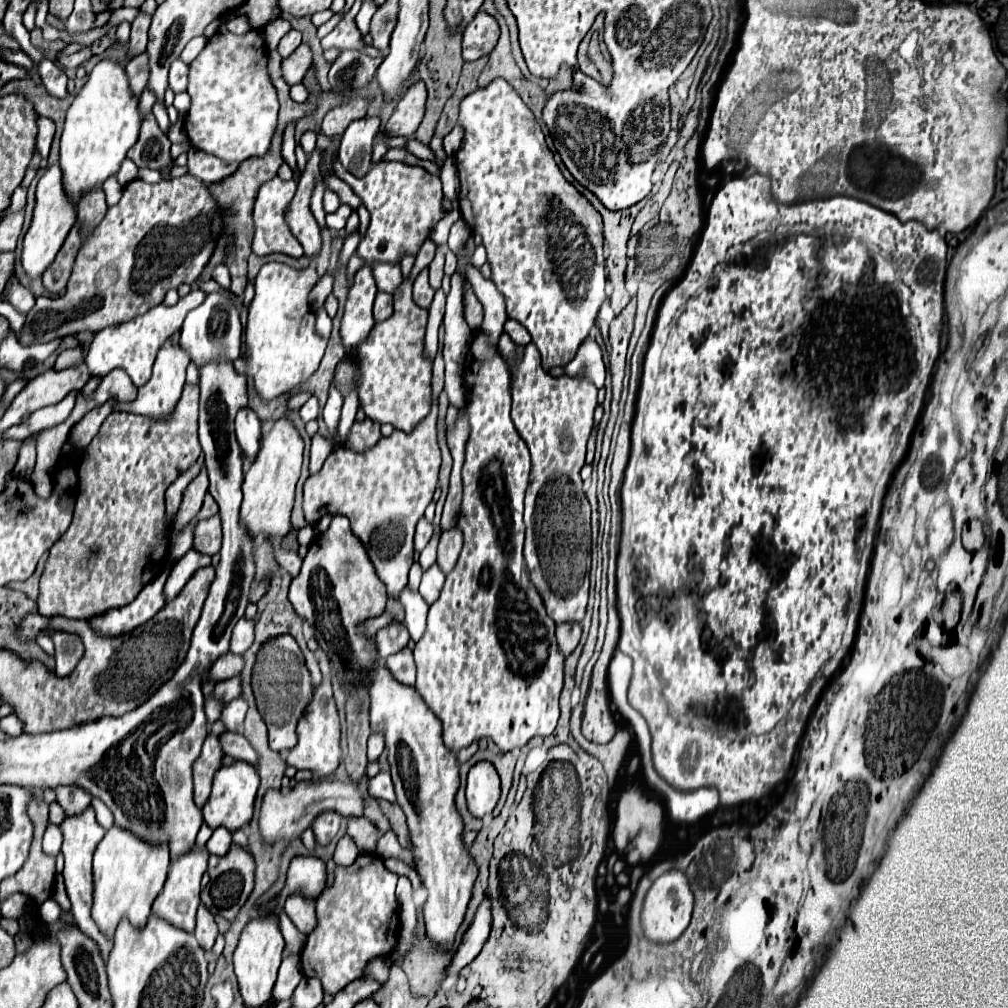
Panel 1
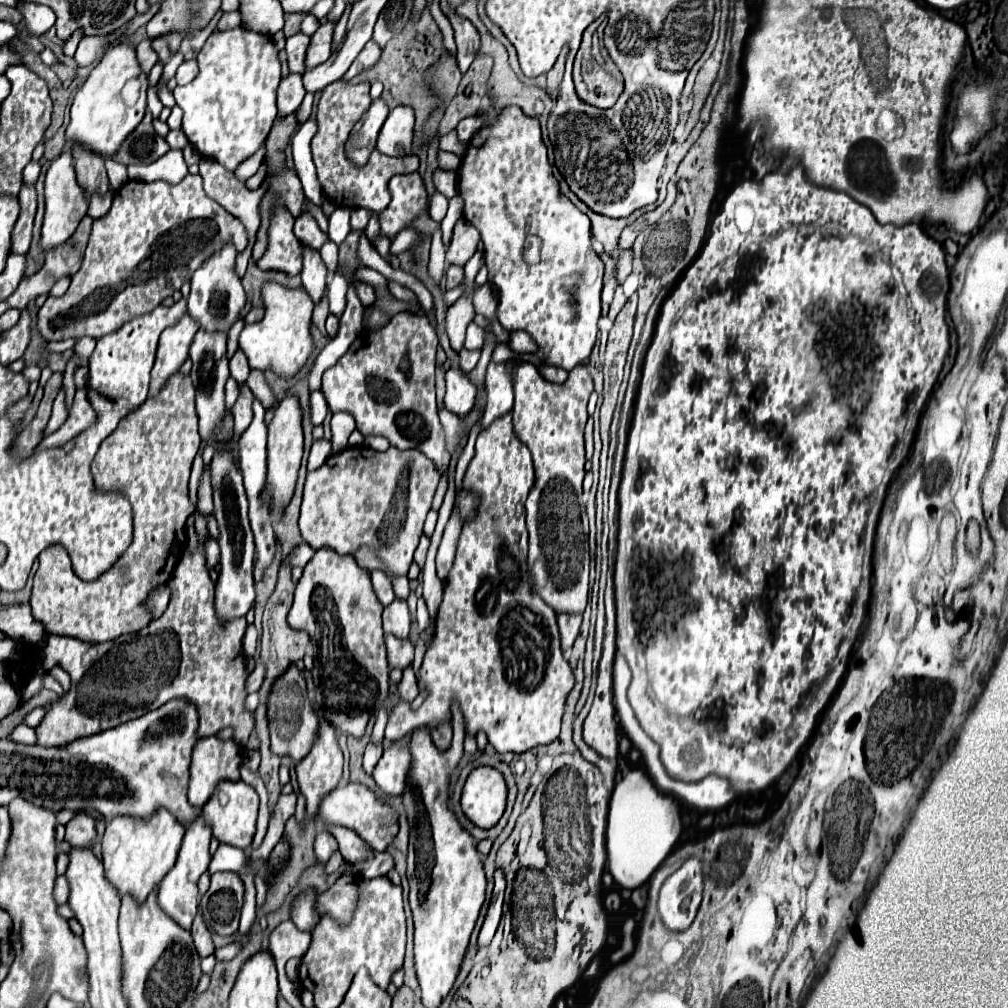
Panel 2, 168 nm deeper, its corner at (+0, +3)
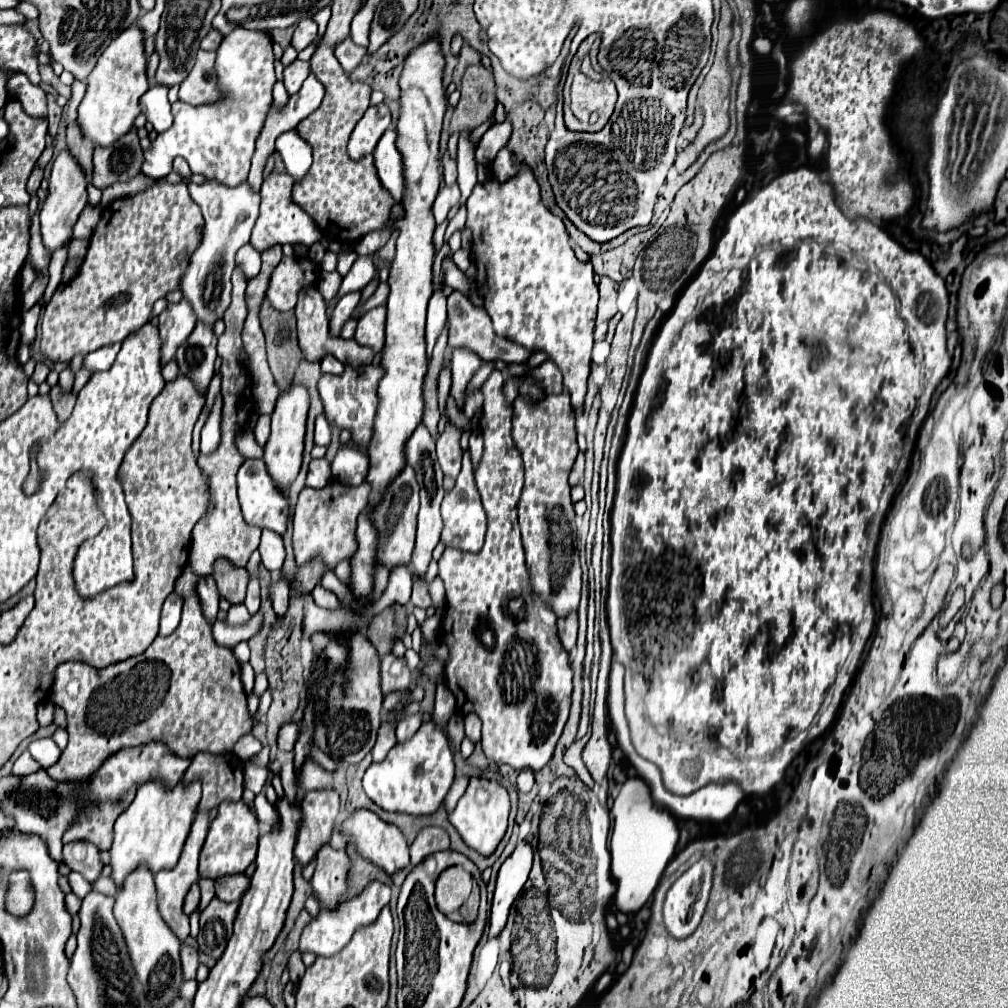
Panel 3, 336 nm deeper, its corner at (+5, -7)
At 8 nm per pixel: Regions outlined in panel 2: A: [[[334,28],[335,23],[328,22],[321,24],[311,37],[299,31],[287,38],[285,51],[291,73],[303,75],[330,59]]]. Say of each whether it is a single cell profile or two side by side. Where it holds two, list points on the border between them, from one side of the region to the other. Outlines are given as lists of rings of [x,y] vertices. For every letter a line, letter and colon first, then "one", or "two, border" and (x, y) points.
A: two, border (311, 37), (306, 46), (303, 59), (305, 71)

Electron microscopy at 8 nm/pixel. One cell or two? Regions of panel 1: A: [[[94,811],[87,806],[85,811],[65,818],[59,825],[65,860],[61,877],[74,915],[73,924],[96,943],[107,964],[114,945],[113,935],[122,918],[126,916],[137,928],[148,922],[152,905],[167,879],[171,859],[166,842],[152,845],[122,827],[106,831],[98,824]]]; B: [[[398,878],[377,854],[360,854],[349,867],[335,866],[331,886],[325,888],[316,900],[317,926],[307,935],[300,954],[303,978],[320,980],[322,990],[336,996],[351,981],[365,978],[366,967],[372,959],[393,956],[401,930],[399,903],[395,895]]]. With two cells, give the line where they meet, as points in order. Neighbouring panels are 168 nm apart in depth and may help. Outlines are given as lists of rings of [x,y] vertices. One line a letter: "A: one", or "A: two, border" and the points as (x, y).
A: two, border (106, 831), (94, 848), (92, 855), (93, 893), (90, 916), (99, 930), (112, 938)
B: one

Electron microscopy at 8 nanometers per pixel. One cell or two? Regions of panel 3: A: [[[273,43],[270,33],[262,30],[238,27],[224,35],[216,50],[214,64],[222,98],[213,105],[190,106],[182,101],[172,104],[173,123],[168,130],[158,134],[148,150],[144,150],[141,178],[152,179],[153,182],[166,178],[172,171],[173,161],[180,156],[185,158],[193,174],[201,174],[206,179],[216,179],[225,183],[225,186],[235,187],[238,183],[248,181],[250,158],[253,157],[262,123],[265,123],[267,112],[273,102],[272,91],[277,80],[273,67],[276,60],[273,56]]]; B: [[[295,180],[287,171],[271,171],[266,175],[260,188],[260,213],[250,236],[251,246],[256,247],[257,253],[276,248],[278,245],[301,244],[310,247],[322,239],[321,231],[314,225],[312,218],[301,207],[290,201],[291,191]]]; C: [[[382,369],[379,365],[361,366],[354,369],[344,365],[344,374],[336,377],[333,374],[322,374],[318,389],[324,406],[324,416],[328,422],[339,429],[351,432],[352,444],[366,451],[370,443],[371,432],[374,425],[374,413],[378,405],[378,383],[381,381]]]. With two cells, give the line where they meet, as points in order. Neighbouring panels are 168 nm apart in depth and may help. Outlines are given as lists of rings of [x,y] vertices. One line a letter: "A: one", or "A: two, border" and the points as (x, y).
A: one
B: one
C: one

